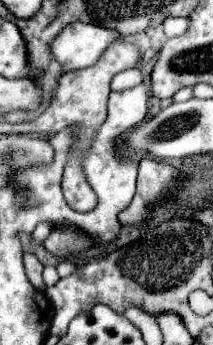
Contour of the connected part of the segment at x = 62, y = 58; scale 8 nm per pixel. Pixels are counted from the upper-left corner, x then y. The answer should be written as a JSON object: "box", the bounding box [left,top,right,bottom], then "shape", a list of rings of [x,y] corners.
{"box":[51,22,119,72],"shape":[[[75,22],[67,24],[67,28],[63,28],[63,32],[59,32],[59,36],[51,42],[51,54],[61,64],[63,72],[81,70],[95,64],[115,38],[119,38],[115,30]]]}

